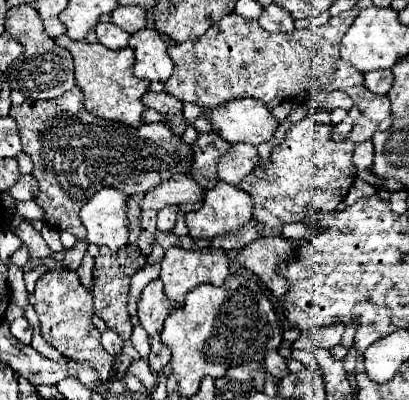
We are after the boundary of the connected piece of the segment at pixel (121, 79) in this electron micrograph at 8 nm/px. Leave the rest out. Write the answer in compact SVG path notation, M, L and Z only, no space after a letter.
M66 34L58 36L54 40L58 46L70 50L74 58L74 70L76 70L76 84L84 92L84 108L92 112L98 118L112 120L112 122L122 122L126 126L140 126L142 124L142 112L146 110L142 104L142 96L148 92L150 82L140 80L132 74L134 68L134 52L132 48L122 48L122 50L110 50L102 46L100 42L74 42Z

